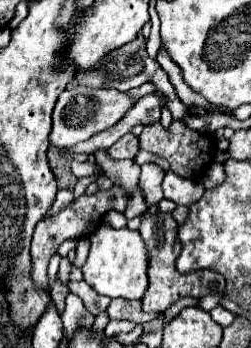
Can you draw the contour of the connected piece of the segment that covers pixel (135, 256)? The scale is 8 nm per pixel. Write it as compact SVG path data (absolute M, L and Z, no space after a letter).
M101 223L89 239L91 239L91 251L87 263L83 265L85 281L99 295L107 295L111 299L115 297L141 299L147 289L147 263L149 263L149 251L141 233L129 227L115 229L111 225Z

